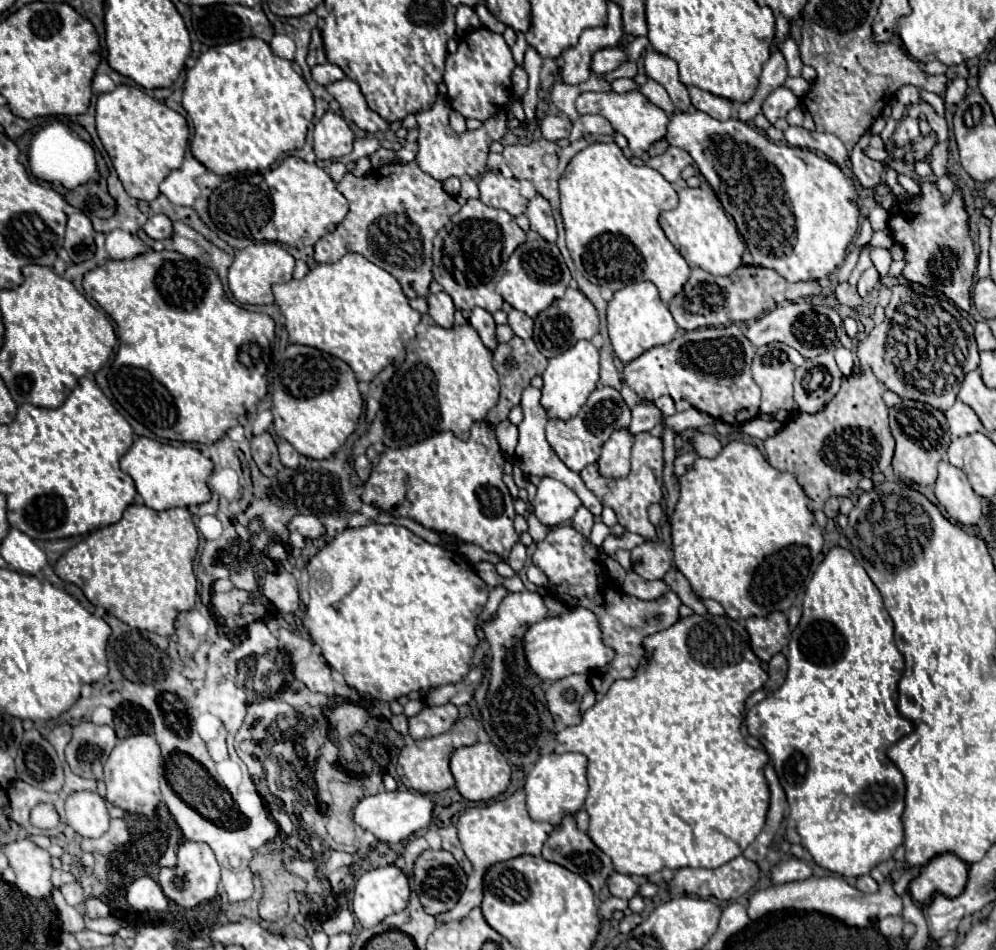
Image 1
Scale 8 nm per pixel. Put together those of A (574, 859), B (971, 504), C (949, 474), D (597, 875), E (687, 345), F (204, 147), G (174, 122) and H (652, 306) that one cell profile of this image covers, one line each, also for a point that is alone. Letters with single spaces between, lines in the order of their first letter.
A D
B C
E
F
G
H

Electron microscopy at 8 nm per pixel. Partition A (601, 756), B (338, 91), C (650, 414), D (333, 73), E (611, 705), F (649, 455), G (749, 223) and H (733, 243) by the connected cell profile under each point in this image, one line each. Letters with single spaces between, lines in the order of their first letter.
A E
B
C
D
F
G
H

